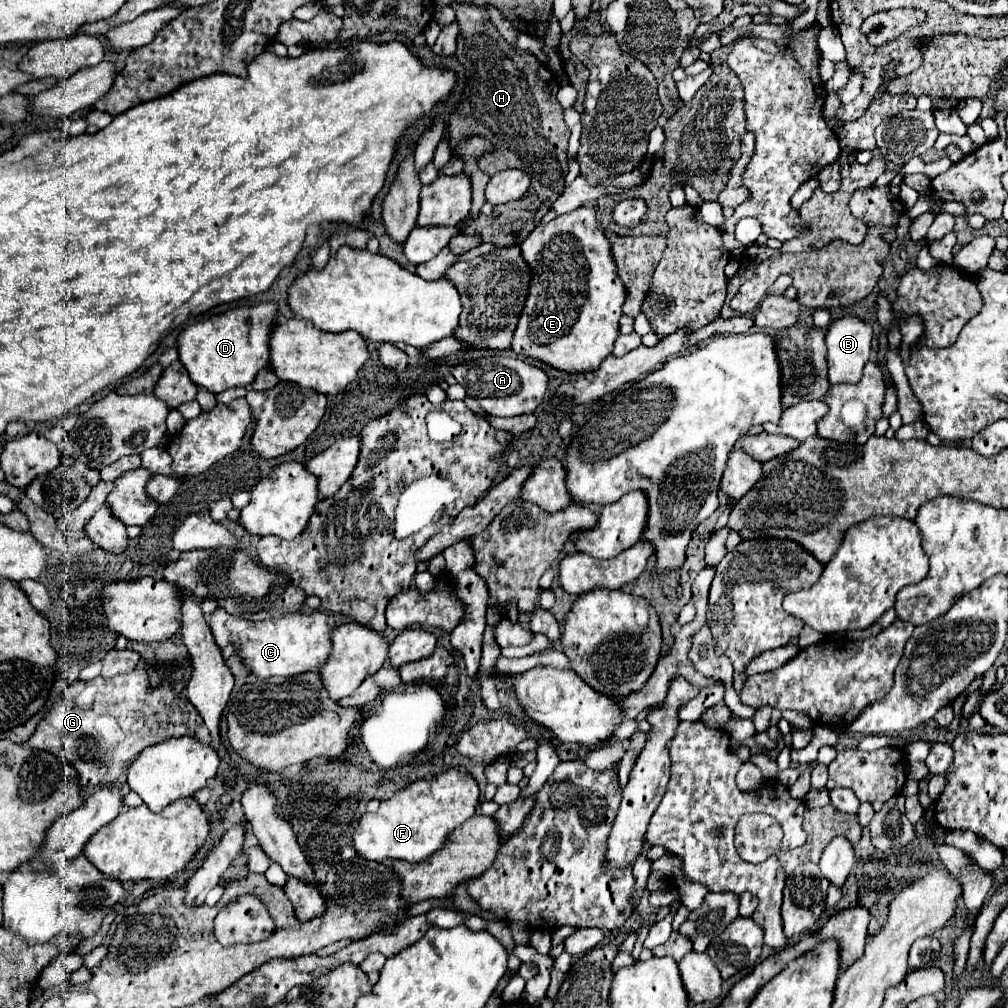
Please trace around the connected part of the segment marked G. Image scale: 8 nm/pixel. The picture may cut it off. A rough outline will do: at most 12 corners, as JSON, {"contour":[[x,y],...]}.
{"contour":[[152,664],[78,680],[26,746],[74,764],[82,792],[202,724]]}

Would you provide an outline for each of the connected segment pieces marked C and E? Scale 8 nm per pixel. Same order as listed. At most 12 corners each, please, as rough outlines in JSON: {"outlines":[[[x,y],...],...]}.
{"outlines":[[[216,608],[232,644],[258,678],[318,672],[334,616],[294,612],[250,622]],[[594,208],[536,226],[510,348],[598,370],[626,288]]]}

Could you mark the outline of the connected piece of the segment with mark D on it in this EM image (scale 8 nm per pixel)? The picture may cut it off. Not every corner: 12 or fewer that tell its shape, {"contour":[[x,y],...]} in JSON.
{"contour":[[274,302],[186,326],[178,354],[214,394],[268,366]]}

